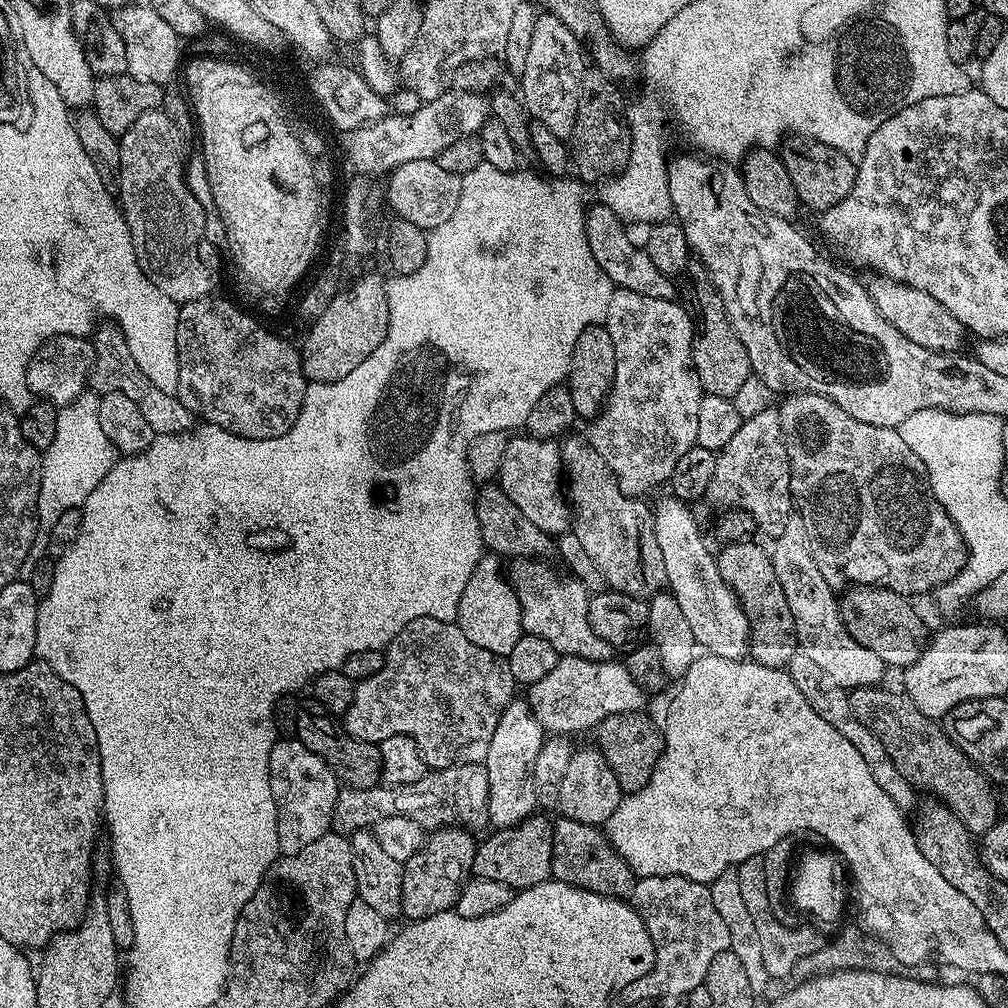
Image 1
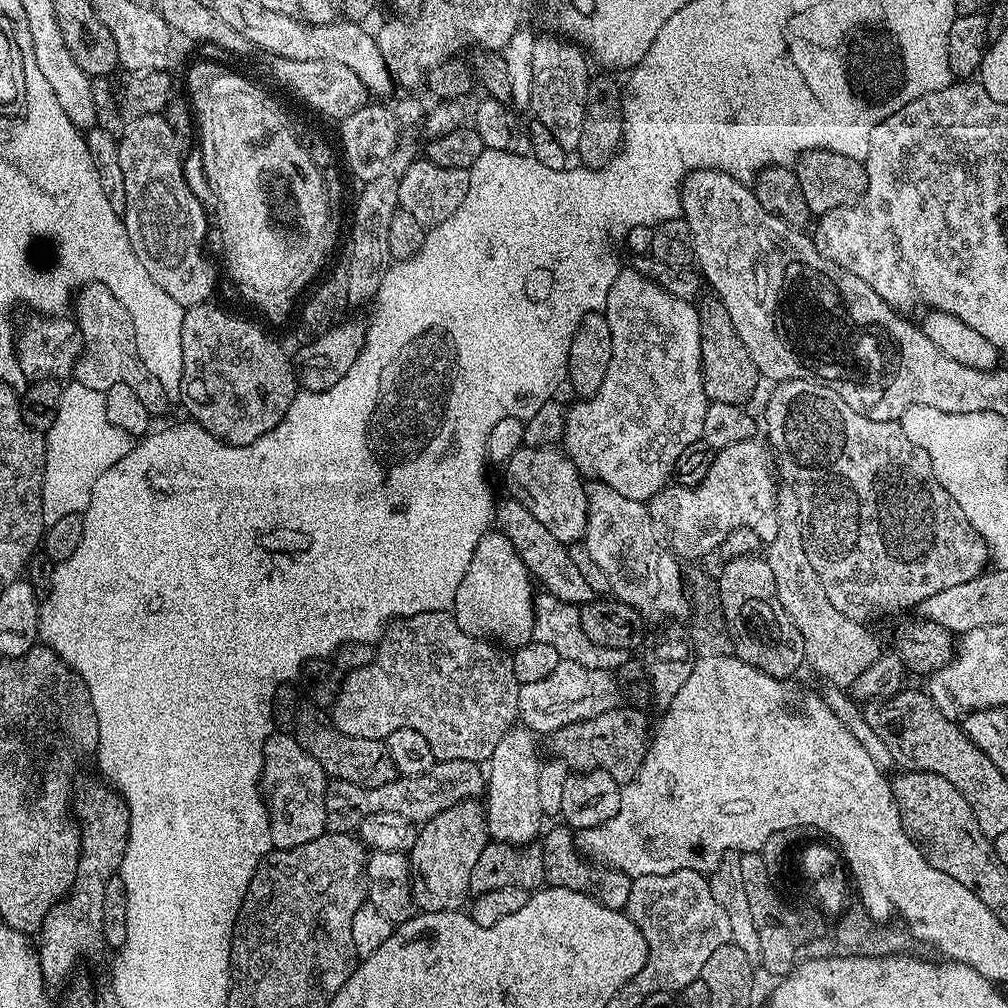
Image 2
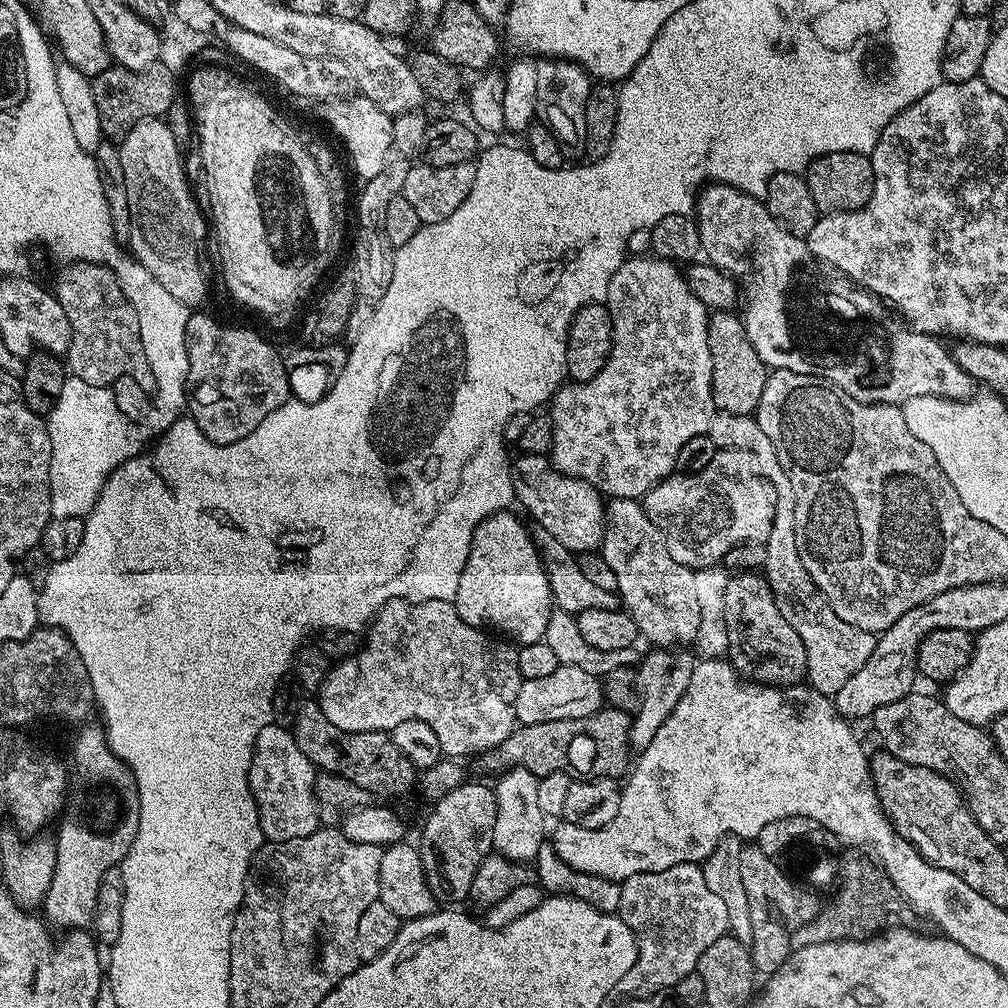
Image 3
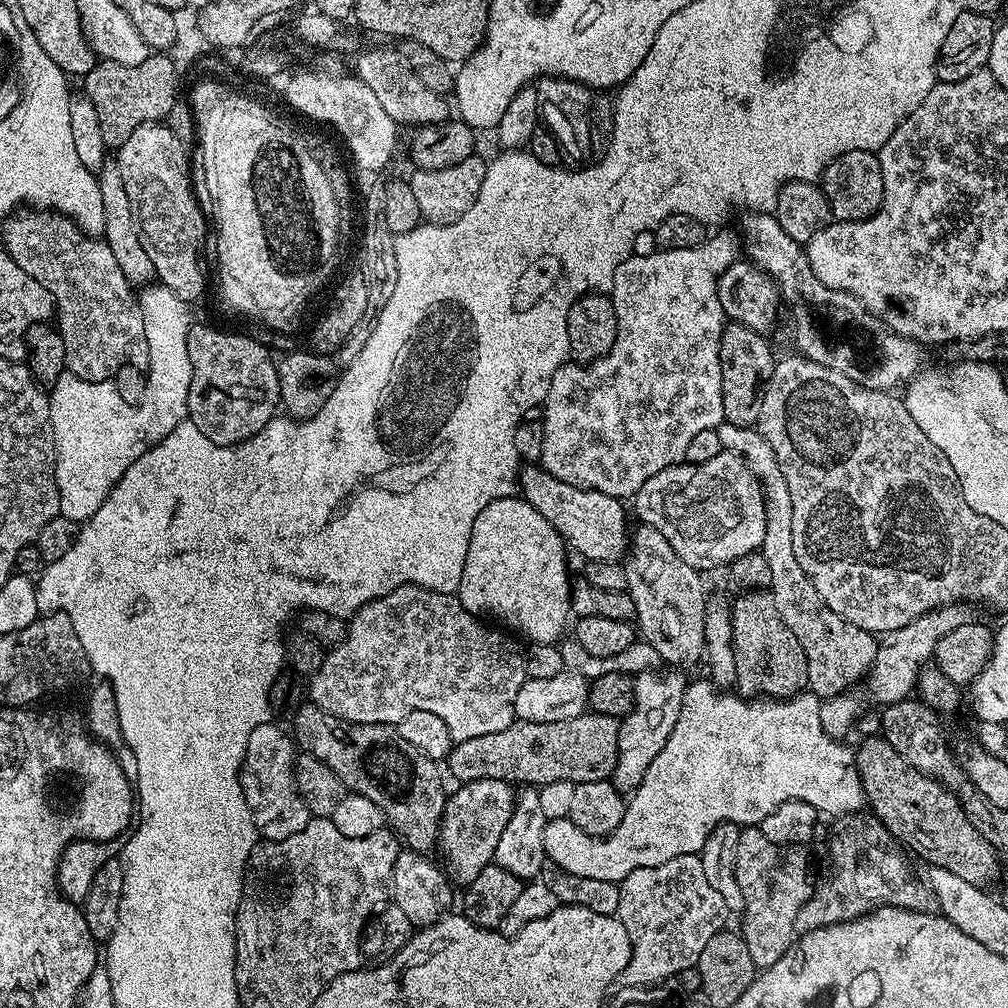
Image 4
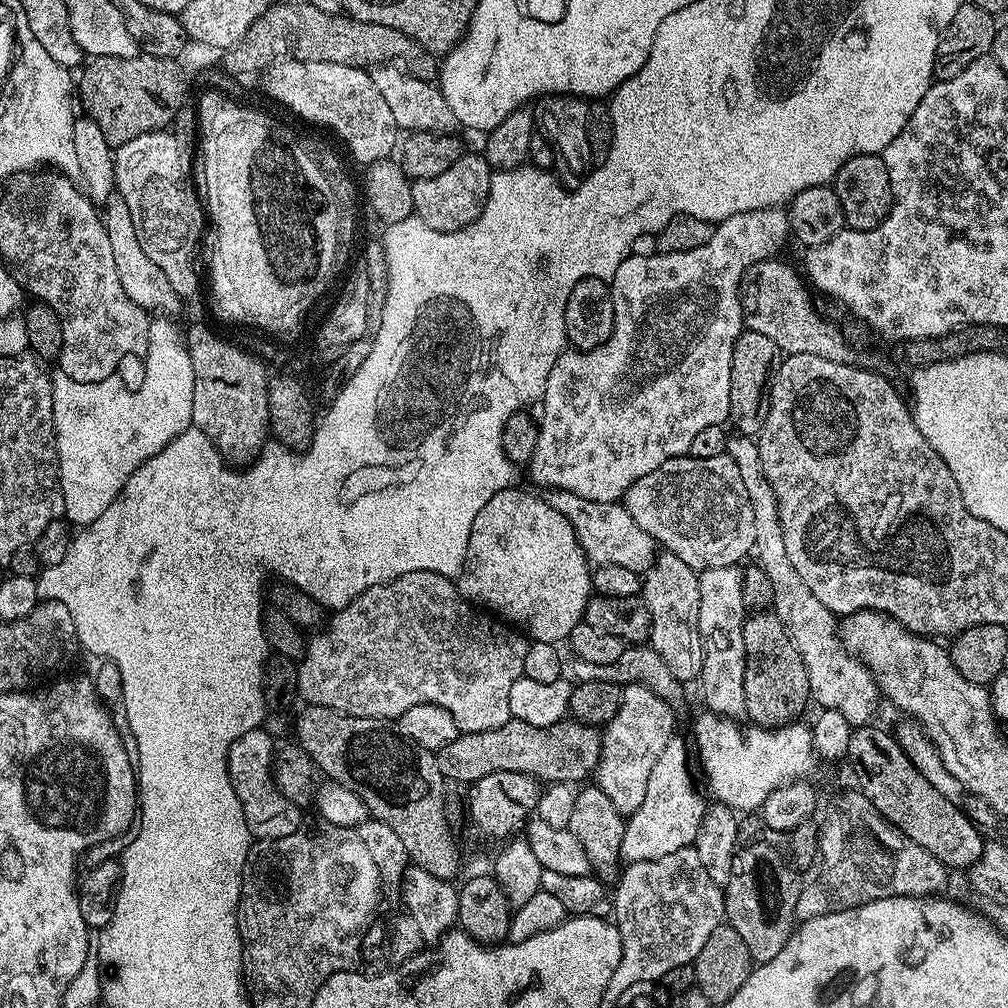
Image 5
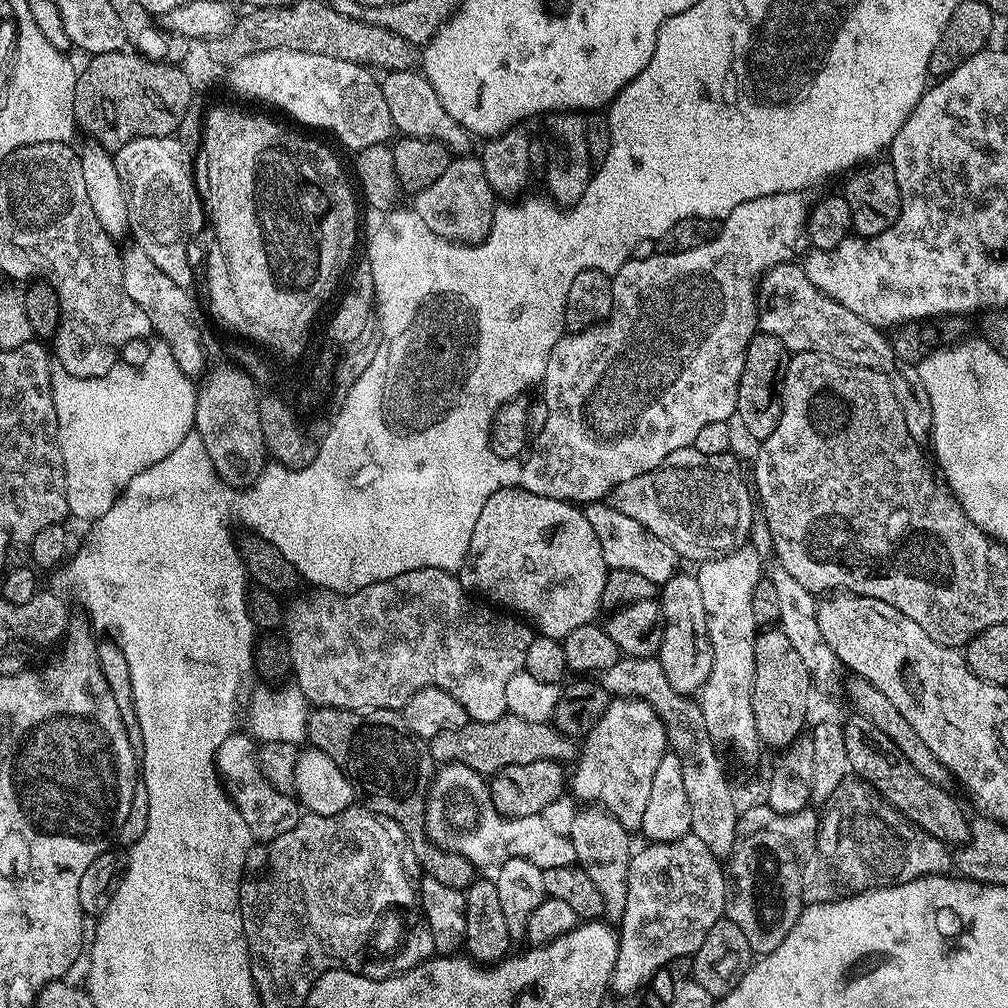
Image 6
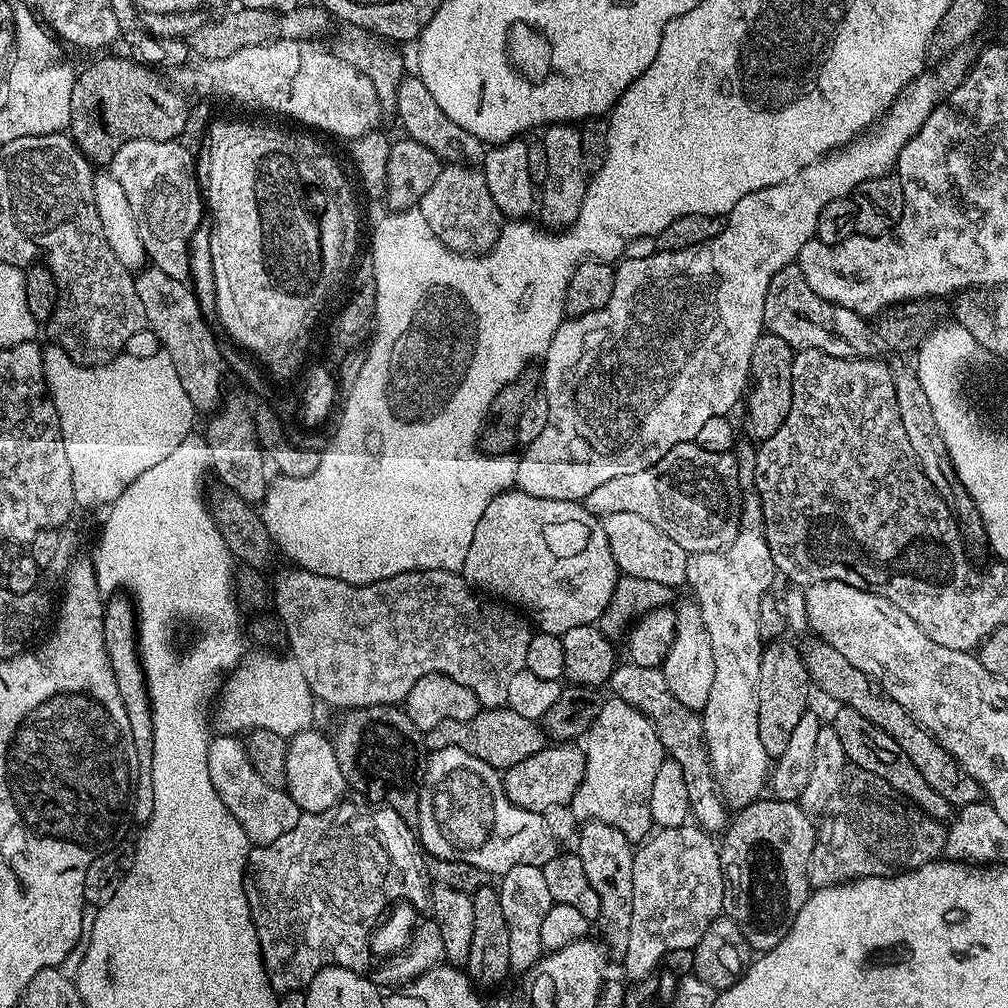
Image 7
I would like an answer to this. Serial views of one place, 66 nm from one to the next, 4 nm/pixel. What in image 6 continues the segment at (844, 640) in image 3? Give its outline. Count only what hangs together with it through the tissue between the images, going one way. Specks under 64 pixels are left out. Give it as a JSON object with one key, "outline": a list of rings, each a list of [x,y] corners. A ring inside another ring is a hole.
{"outline":[[[779,562],[773,563],[770,577],[775,589],[778,590],[781,615],[778,626],[786,634],[786,638],[790,638],[794,650],[798,650],[798,654],[802,654],[802,662],[806,662],[806,670],[812,675],[813,685],[817,689],[825,688],[828,692],[834,691],[838,686],[840,688],[846,676],[846,669],[834,654],[834,650],[830,650],[830,646],[826,646],[822,630],[818,628],[817,597],[809,588],[802,586],[802,582],[798,582],[798,578],[786,574],[786,570]],[[840,679],[842,679],[841,682]]]}

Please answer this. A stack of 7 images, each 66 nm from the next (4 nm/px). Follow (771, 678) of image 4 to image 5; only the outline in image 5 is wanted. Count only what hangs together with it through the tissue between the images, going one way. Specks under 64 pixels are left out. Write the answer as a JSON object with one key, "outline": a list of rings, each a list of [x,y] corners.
{"outline":[[[753,611],[751,615],[744,621],[744,629],[742,630],[742,640],[746,642],[746,716],[747,719],[752,719],[753,725],[761,728],[770,728],[773,726],[779,726],[782,724],[791,724],[804,712],[804,707],[810,704],[810,697],[812,691],[808,685],[808,679],[806,678],[806,662],[802,662],[802,654],[798,654],[798,646],[794,646],[794,642],[790,638],[790,634],[786,630],[786,626],[782,622],[782,618],[778,618],[775,611]]]}

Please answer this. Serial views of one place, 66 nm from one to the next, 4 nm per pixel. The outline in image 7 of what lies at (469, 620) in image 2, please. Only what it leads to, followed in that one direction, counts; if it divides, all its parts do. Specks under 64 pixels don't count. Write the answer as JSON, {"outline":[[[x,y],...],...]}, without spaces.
{"outline":[[[509,490],[491,497],[486,510],[480,512],[462,575],[473,589],[523,610],[539,631],[563,637],[564,632],[574,630],[574,626],[599,621],[616,589],[618,569],[603,523],[586,511],[583,503],[534,498],[519,490]]]}

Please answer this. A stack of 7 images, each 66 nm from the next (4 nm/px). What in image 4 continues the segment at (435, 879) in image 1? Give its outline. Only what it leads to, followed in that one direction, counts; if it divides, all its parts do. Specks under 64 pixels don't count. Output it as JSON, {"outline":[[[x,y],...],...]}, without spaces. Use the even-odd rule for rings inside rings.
{"outline":[[[482,778],[461,783],[456,793],[444,802],[440,819],[439,851],[444,851],[443,867],[457,885],[466,886],[482,874],[482,870],[496,858],[498,838],[512,817],[514,788],[507,780]],[[513,788],[513,792],[512,792]],[[456,880],[457,881],[456,881]]]}

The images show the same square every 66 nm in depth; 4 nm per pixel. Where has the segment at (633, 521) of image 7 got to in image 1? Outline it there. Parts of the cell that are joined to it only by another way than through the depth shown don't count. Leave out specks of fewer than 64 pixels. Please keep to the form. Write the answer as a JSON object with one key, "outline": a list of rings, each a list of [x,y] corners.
{"outline":[[[513,435],[506,446],[498,475],[500,489],[538,526],[538,530],[556,538],[569,531],[570,501],[562,483],[562,461],[560,444],[556,440],[543,440],[537,436]]]}

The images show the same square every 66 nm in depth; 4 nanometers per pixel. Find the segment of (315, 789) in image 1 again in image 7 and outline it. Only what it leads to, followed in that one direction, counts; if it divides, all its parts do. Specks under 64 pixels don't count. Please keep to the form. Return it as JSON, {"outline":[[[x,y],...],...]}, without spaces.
{"outline":[[[213,735],[208,746],[208,765],[210,782],[214,782],[218,798],[222,798],[222,802],[226,802],[226,810],[238,818],[242,830],[246,830],[253,845],[269,844],[282,838],[282,834],[294,830],[302,815],[300,808],[289,798],[284,788],[270,786],[270,782],[266,782],[266,778],[254,770],[245,741],[239,735]]]}

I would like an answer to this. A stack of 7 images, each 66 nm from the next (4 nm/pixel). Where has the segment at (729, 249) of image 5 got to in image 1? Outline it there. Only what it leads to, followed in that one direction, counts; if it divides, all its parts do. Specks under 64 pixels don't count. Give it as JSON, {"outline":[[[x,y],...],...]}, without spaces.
{"outline":[[[617,287],[610,298],[606,327],[614,342],[616,369],[608,401],[599,416],[591,421],[590,442],[594,450],[602,454],[606,466],[610,466],[626,495],[644,498],[651,488],[667,485],[674,474],[674,466],[678,466],[678,458],[682,458],[686,450],[697,447],[698,406],[702,389],[692,365],[694,320],[683,303],[650,298],[634,290]]]}

